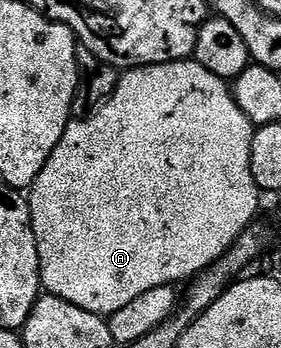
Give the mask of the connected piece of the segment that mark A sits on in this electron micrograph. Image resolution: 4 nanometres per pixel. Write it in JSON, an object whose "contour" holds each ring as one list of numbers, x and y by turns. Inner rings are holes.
{"contour":[[195,60,167,62,153,66,133,66,121,73,116,91,104,101,103,106,79,120,69,122,58,148,50,152,50,160,30,187,28,207,32,217,32,231,38,244,40,261,40,285,55,298,66,300,86,312,107,316,118,312,125,304,131,304,137,296,150,292,150,288,176,286,187,283,198,274,203,274,249,229,260,210,262,192,256,187,254,172,250,168,250,148,254,127,252,121,238,108,232,86,225,79,214,76]]}

